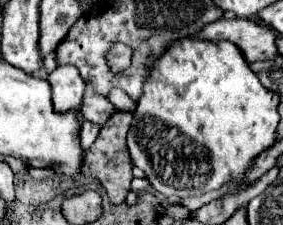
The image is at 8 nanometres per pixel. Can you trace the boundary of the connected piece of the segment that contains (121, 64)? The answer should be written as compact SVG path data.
M115 43L107 53L107 61L113 71L123 71L131 65L131 49L127 45Z

